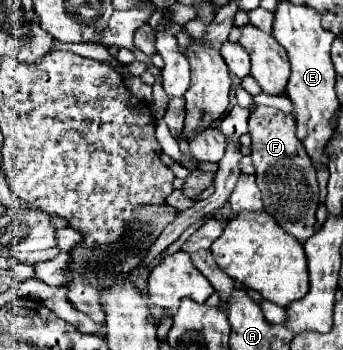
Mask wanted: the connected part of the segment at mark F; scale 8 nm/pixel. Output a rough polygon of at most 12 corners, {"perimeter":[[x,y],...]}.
{"perimeter":[[254,106],[252,162],[264,208],[300,242],[320,202],[296,118]]}

